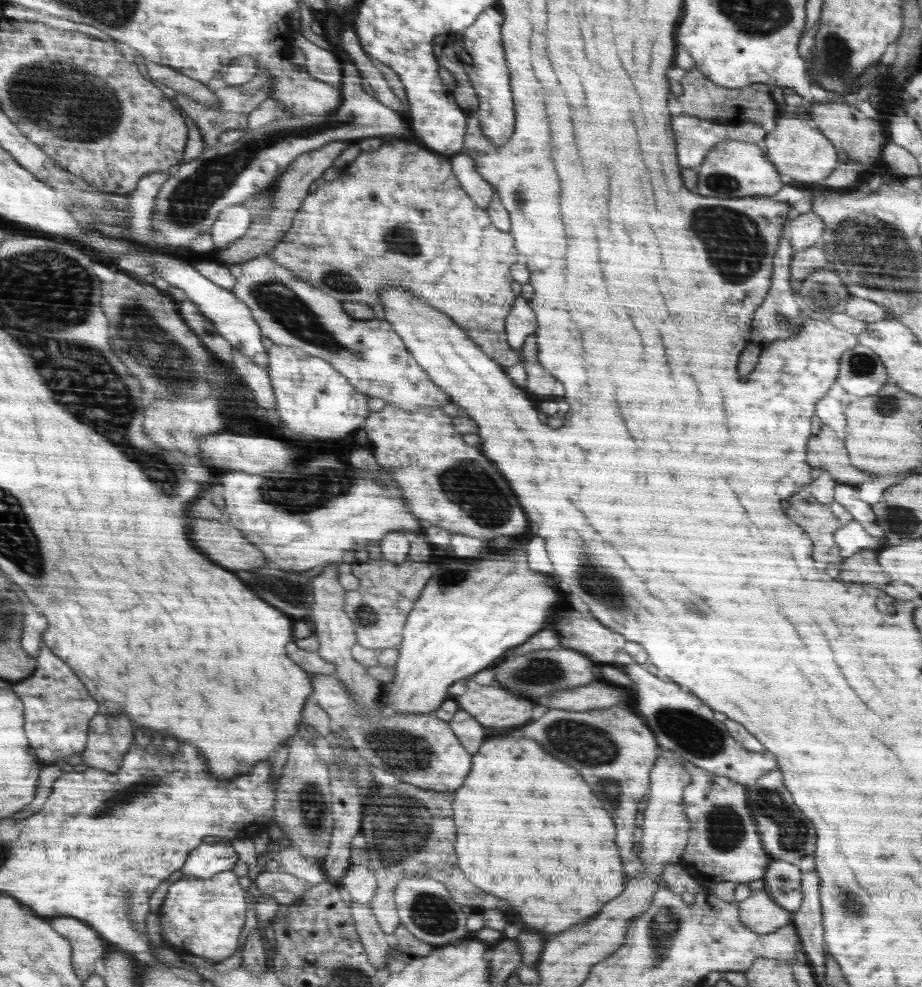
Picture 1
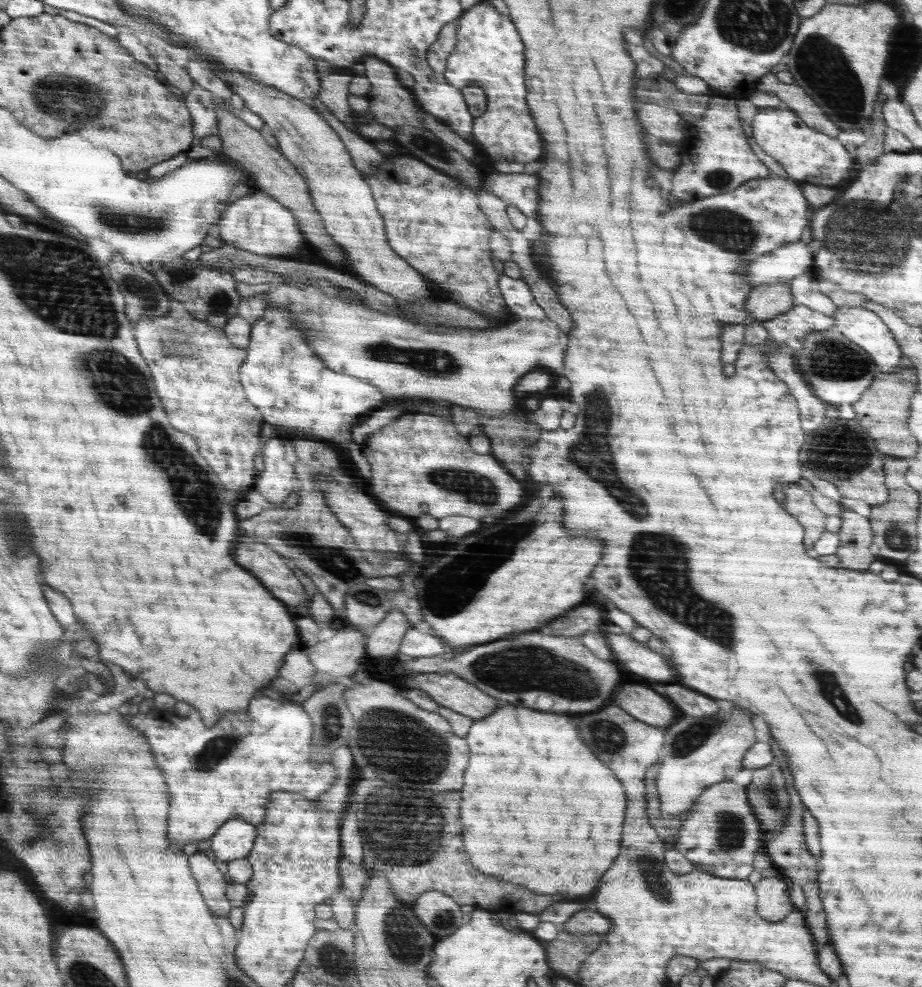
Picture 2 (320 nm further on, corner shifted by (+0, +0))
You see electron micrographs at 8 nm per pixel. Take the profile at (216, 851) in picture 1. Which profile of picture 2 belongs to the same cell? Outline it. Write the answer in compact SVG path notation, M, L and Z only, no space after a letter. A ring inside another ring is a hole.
M236 818L228 821L212 837L210 849L218 861L228 862L246 858L252 850L252 842L258 836L257 826Z

